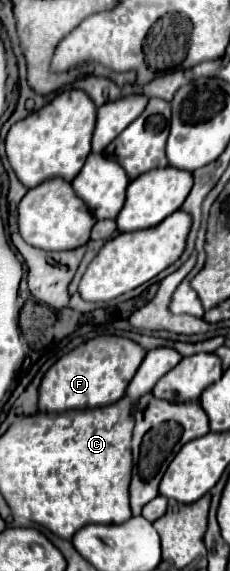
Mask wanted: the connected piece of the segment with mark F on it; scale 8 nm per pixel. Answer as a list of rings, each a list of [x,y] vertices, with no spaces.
[[[97,336],[63,358],[59,358],[43,376],[39,386],[39,410],[63,412],[69,408],[95,408],[109,406],[125,396],[125,388],[135,376],[145,350],[121,336]]]

